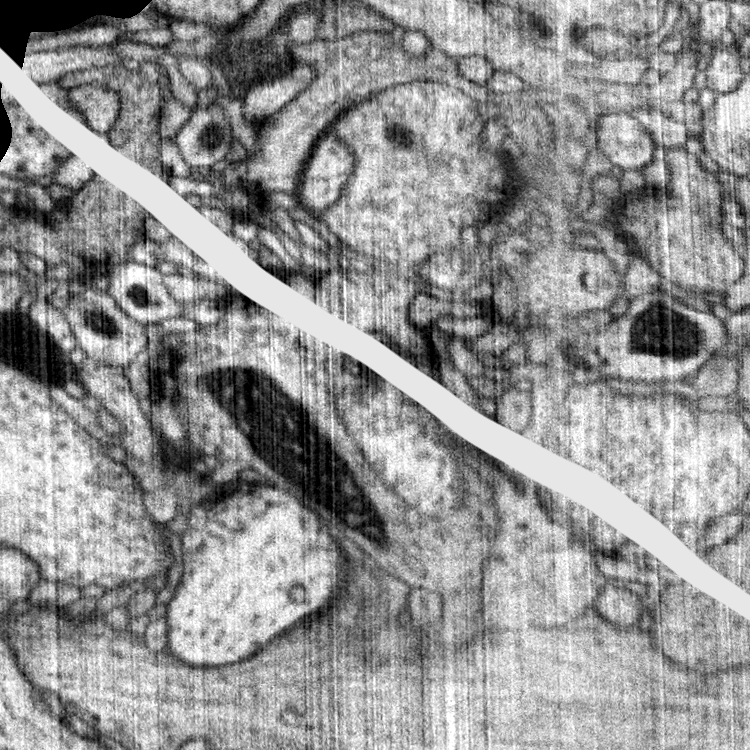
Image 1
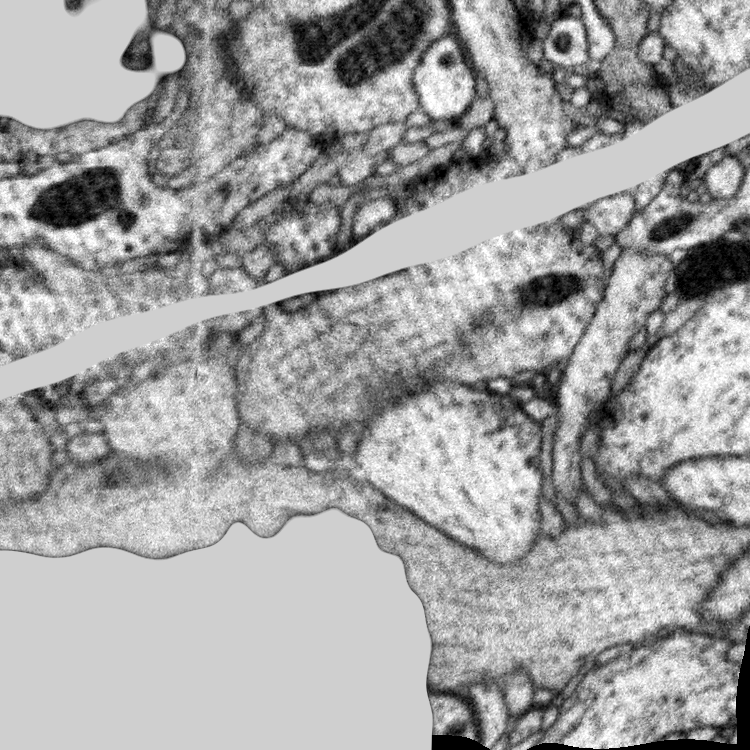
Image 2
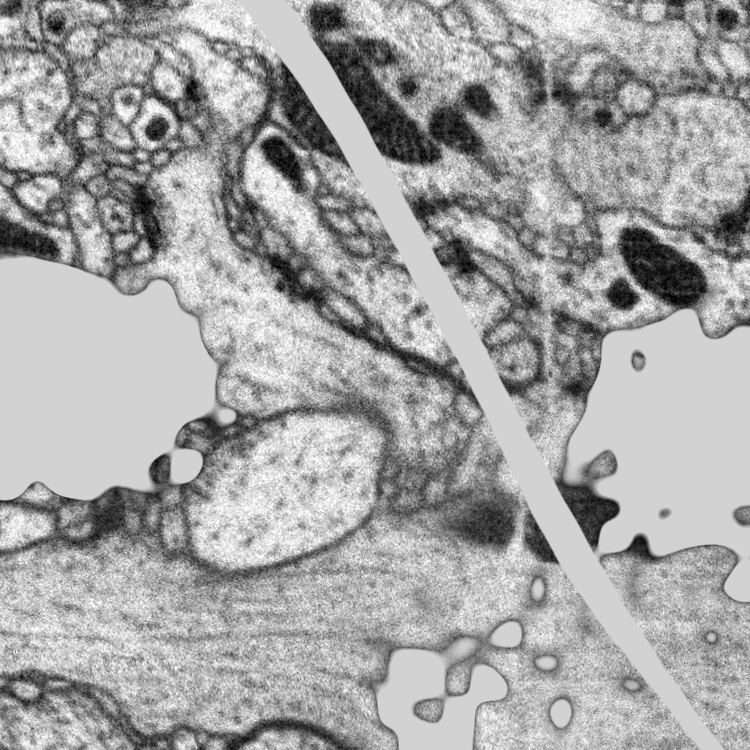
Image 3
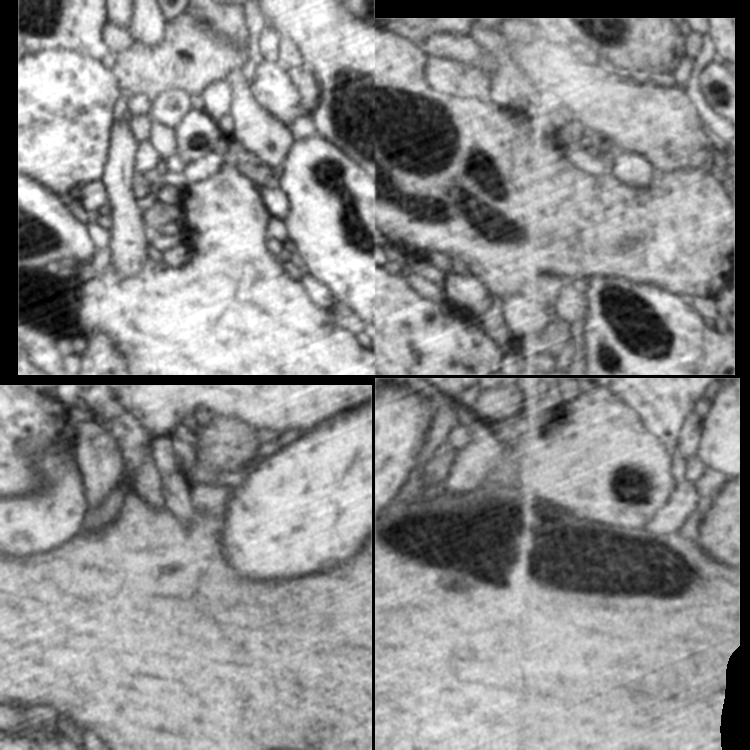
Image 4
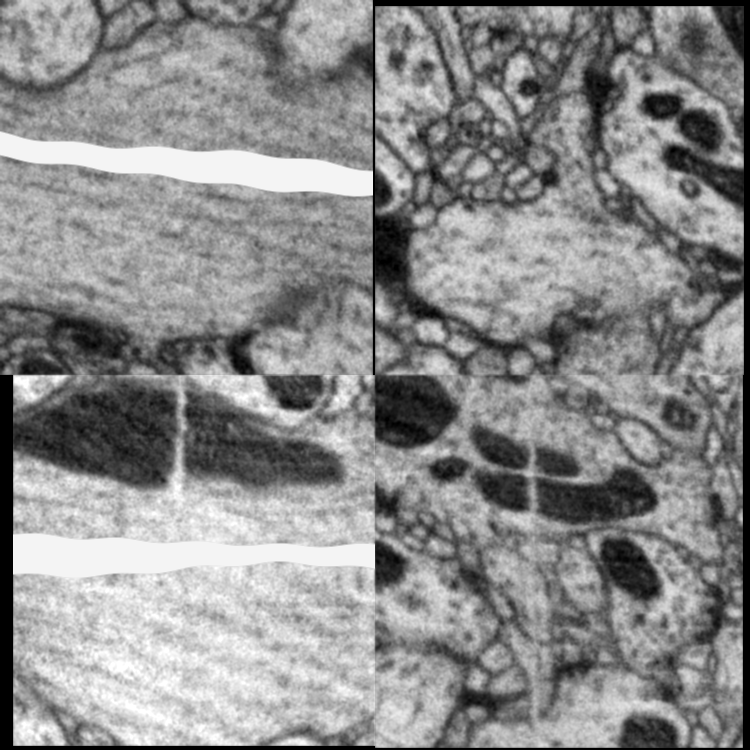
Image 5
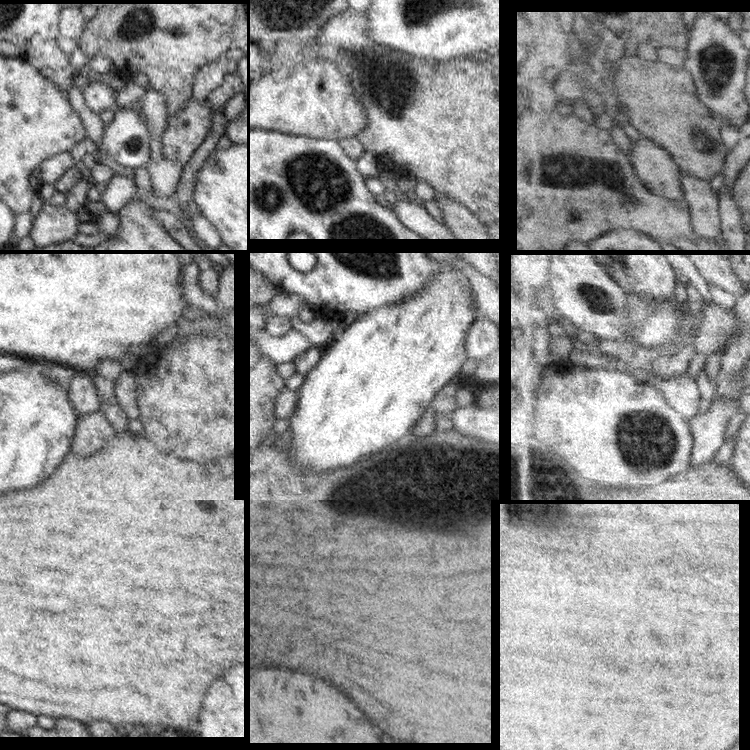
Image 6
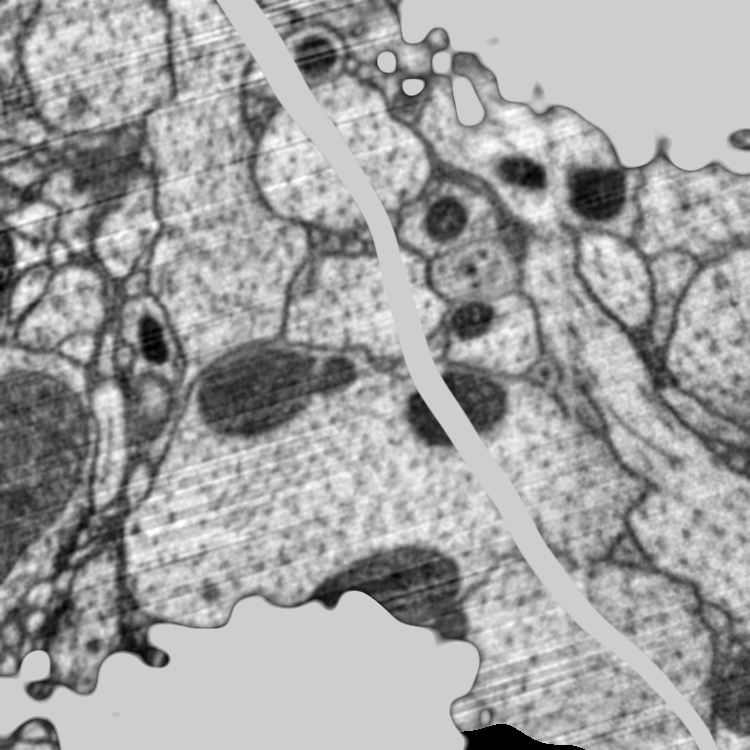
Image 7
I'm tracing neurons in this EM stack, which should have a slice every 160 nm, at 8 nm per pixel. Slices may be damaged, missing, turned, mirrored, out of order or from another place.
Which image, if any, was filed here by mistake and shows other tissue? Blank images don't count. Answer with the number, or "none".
7

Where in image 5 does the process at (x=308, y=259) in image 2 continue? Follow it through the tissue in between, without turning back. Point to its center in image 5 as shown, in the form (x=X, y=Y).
(x=676, y=146)

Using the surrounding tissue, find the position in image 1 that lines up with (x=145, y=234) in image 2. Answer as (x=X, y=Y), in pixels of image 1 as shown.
(x=605, y=364)

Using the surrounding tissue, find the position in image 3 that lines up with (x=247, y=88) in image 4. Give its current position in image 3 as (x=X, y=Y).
(x=196, y=77)

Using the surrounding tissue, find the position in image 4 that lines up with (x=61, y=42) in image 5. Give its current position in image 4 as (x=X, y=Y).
(x=56, y=489)

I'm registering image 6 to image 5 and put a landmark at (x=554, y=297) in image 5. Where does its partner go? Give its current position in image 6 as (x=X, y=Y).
(x=144, y=343)

